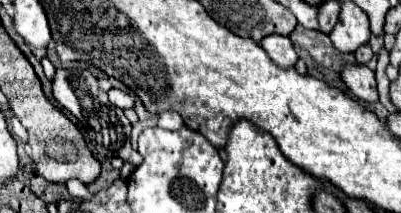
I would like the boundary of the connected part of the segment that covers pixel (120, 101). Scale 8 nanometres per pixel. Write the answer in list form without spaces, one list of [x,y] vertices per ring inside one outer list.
[[[110,89],[108,95],[110,95],[110,103],[116,105],[116,107],[120,107],[120,109],[130,109],[130,107],[134,107],[132,95],[128,95],[128,93],[120,91],[120,89]]]

